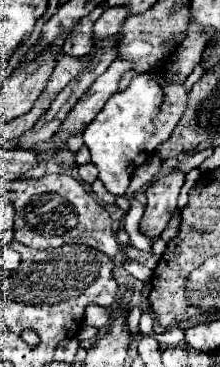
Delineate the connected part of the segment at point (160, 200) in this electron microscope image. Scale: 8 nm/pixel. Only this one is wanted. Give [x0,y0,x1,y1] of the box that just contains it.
[139,170,185,240]

